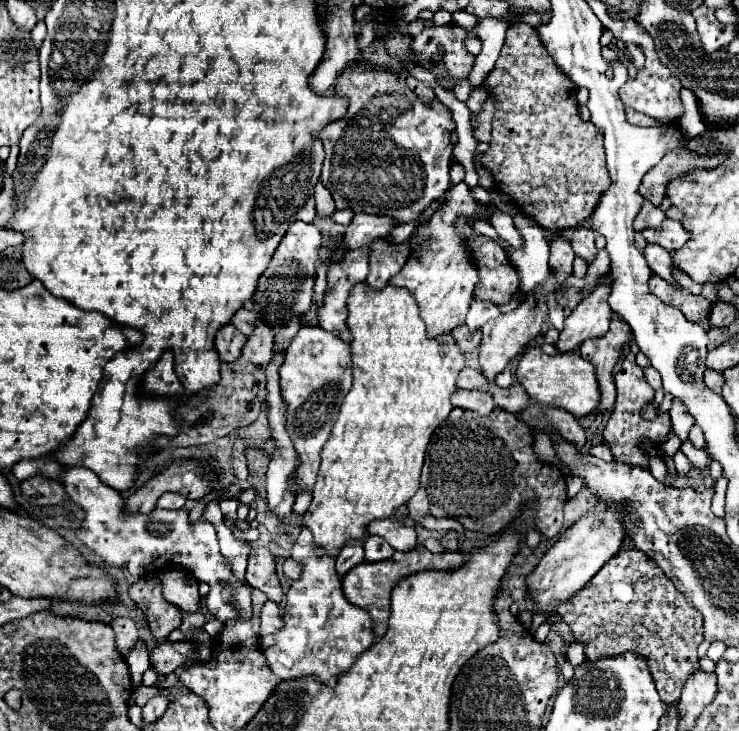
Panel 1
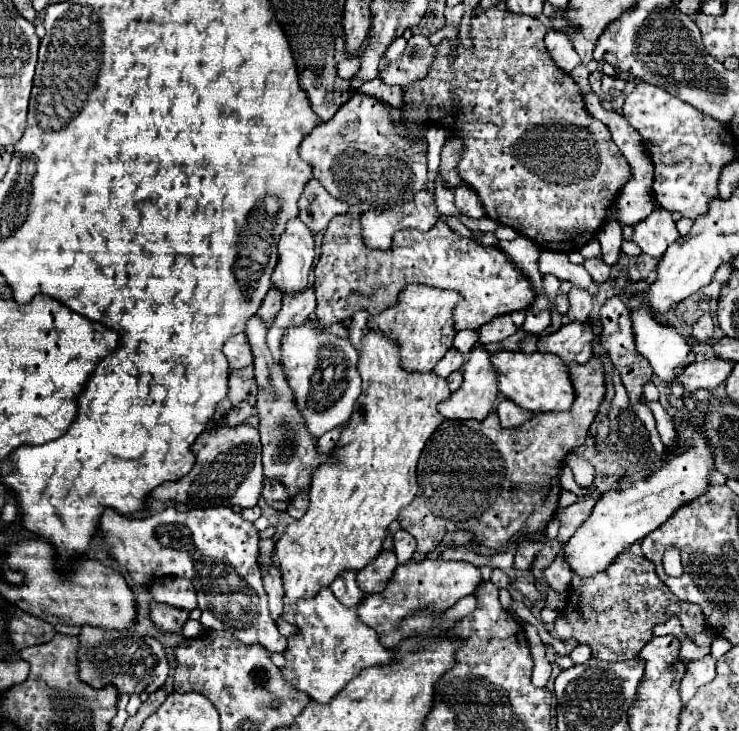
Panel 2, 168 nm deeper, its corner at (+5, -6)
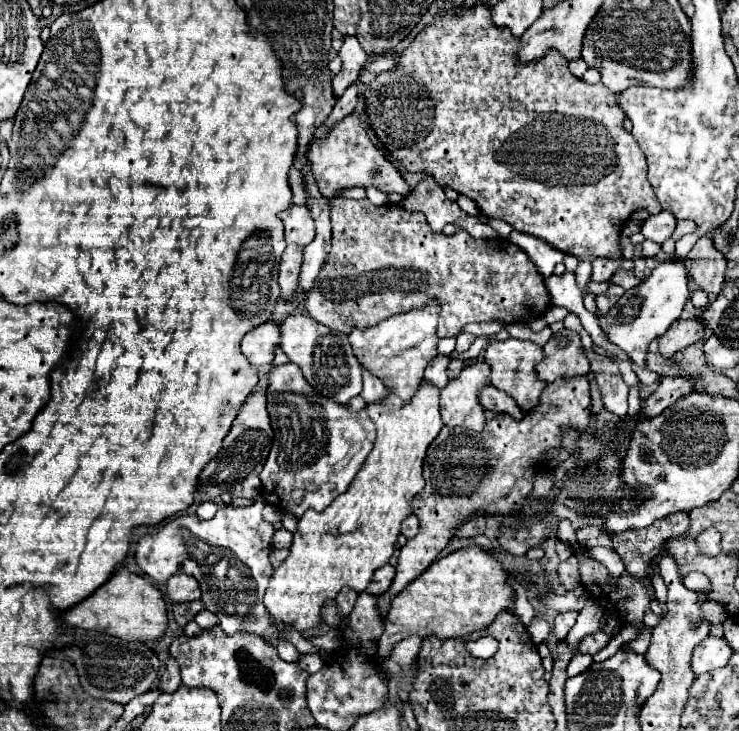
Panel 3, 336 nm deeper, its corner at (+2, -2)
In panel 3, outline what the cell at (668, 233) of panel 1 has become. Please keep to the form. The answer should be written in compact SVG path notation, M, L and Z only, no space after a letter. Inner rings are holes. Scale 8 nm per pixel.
M659 211L657 215L651 215L643 225L641 225L641 233L645 235L645 239L663 245L671 233L675 231L675 223L677 219L673 217L673 213L669 211Z

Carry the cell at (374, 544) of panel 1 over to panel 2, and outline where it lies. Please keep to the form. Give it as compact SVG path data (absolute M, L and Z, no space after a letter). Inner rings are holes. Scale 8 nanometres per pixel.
M382 551L366 569L358 573L358 587L366 595L382 593L382 589L386 587L386 581L390 581L396 567L398 567L396 555Z

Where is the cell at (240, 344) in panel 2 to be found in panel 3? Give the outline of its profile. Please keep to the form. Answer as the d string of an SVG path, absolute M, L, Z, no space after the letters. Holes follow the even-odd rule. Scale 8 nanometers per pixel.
M267 321L251 329L243 341L241 351L253 367L269 365L275 357L275 347L279 345L279 327L273 321Z

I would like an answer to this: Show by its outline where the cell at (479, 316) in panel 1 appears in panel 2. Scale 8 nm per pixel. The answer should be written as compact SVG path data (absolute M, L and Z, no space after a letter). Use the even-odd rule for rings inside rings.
M460 331L460 333L456 333L452 347L458 349L462 355L466 355L476 345L476 339L478 339L476 331Z

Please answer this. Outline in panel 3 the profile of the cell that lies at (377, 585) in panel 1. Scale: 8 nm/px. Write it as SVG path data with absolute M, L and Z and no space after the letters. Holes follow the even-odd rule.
M465 547L433 561L427 571L391 599L391 607L383 617L385 633L379 641L383 657L397 641L409 635L427 637L435 633L439 637L461 637L489 625L499 611L513 609L513 589L507 583L507 573L491 553L479 547Z

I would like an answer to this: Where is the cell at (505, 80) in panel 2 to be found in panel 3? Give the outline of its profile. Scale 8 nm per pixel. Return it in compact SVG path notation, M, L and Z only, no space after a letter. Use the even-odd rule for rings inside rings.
M473 5L465 11L461 11L459 15L457 13L459 13L459 9L453 7L453 9L437 15L433 19L433 23L427 25L425 31L421 31L411 41L411 45L403 51L403 55L399 59L399 67L389 73L383 73L375 83L365 87L365 91L363 91L363 95L367 99L367 113L369 113L371 127L375 129L383 147L391 153L391 161L407 171L431 173L441 187L449 185L457 193L471 197L485 217L503 219L509 225L513 225L517 231L539 237L567 255L575 255L579 259L621 257L619 231L627 223L631 213L637 209L647 209L649 213L655 215L661 211L661 205L651 189L649 179L647 179L645 155L639 149L635 137L629 131L625 131L625 127L623 127L625 115L621 113L621 109L617 105L617 95L607 93L601 83L589 85L589 83L577 79L575 75L571 75L571 71L567 69L567 59L557 49L547 49L547 53L541 59L531 61L529 65L523 65L521 61L517 61L521 39L517 39L507 27L497 27L491 21L491 7L489 5Z

